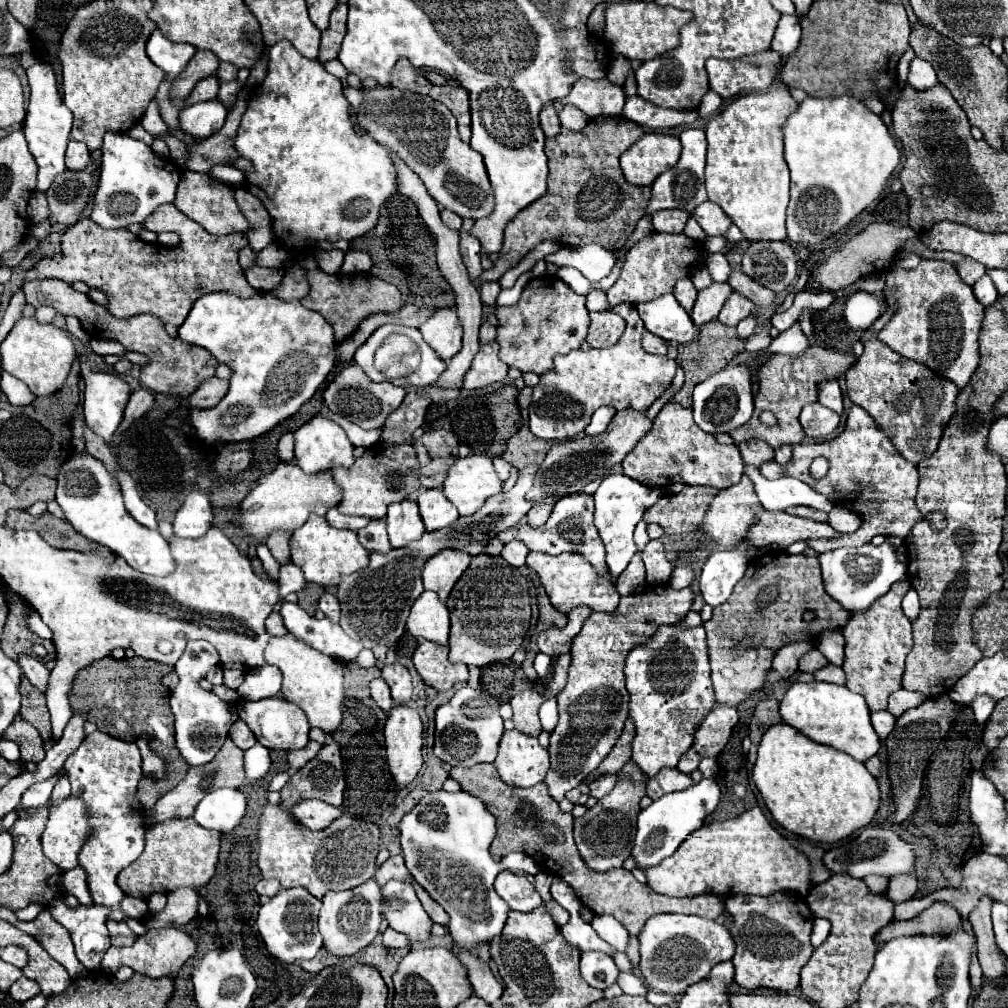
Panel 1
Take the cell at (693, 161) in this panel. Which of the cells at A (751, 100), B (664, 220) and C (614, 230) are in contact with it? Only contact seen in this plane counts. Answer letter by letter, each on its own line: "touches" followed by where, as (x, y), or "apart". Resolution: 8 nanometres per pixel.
A: touches (704, 166)
B: touches (672, 208)
C: touches (649, 200)

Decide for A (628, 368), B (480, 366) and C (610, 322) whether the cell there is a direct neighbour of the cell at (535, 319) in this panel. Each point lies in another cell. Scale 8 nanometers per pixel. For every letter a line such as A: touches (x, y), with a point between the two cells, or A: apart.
A: touches (553, 360)
B: touches (499, 356)
C: touches (589, 325)

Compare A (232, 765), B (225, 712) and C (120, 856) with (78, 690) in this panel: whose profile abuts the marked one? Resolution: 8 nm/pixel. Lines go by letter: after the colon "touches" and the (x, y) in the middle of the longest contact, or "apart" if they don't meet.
A: touches (171, 788)
B: touches (174, 732)
C: touches (116, 737)

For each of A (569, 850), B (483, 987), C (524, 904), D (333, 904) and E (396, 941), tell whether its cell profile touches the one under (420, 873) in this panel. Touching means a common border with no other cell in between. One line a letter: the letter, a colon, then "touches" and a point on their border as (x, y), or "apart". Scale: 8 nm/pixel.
A: touches (490, 812)
B: touches (464, 949)
C: touches (497, 892)
D: apart
E: apart

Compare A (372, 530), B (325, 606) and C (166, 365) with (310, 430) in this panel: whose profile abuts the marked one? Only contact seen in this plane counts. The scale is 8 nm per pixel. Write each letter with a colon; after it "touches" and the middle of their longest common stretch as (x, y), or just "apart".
A: apart
B: apart
C: apart

